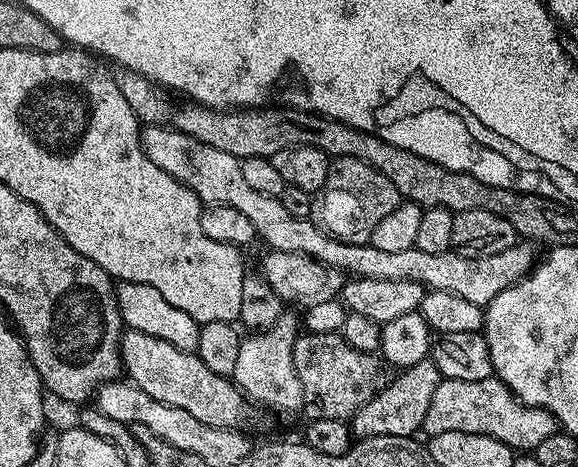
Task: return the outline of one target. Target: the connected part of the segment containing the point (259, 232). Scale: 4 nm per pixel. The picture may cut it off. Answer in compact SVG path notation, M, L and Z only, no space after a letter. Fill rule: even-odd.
M146 125L141 132L142 148L152 165L188 185L188 189L192 189L192 193L196 193L203 204L232 205L232 209L240 209L240 213L252 221L255 236L263 239L270 251L307 255L325 267L335 267L347 276L360 279L411 279L431 291L456 293L456 297L464 297L464 301L472 301L480 308L485 308L504 289L520 282L535 266L535 248L526 241L514 243L504 249L504 253L492 253L475 259L468 259L453 249L444 253L424 253L419 247L412 246L400 249L400 253L388 253L385 249L376 249L365 243L341 243L336 237L320 230L313 219L292 217L292 213L284 209L281 198L252 189L252 185L244 181L242 160L232 157L232 153L212 149L212 145L204 145L204 141L196 141L196 137L188 137L188 133L180 133L169 125Z

